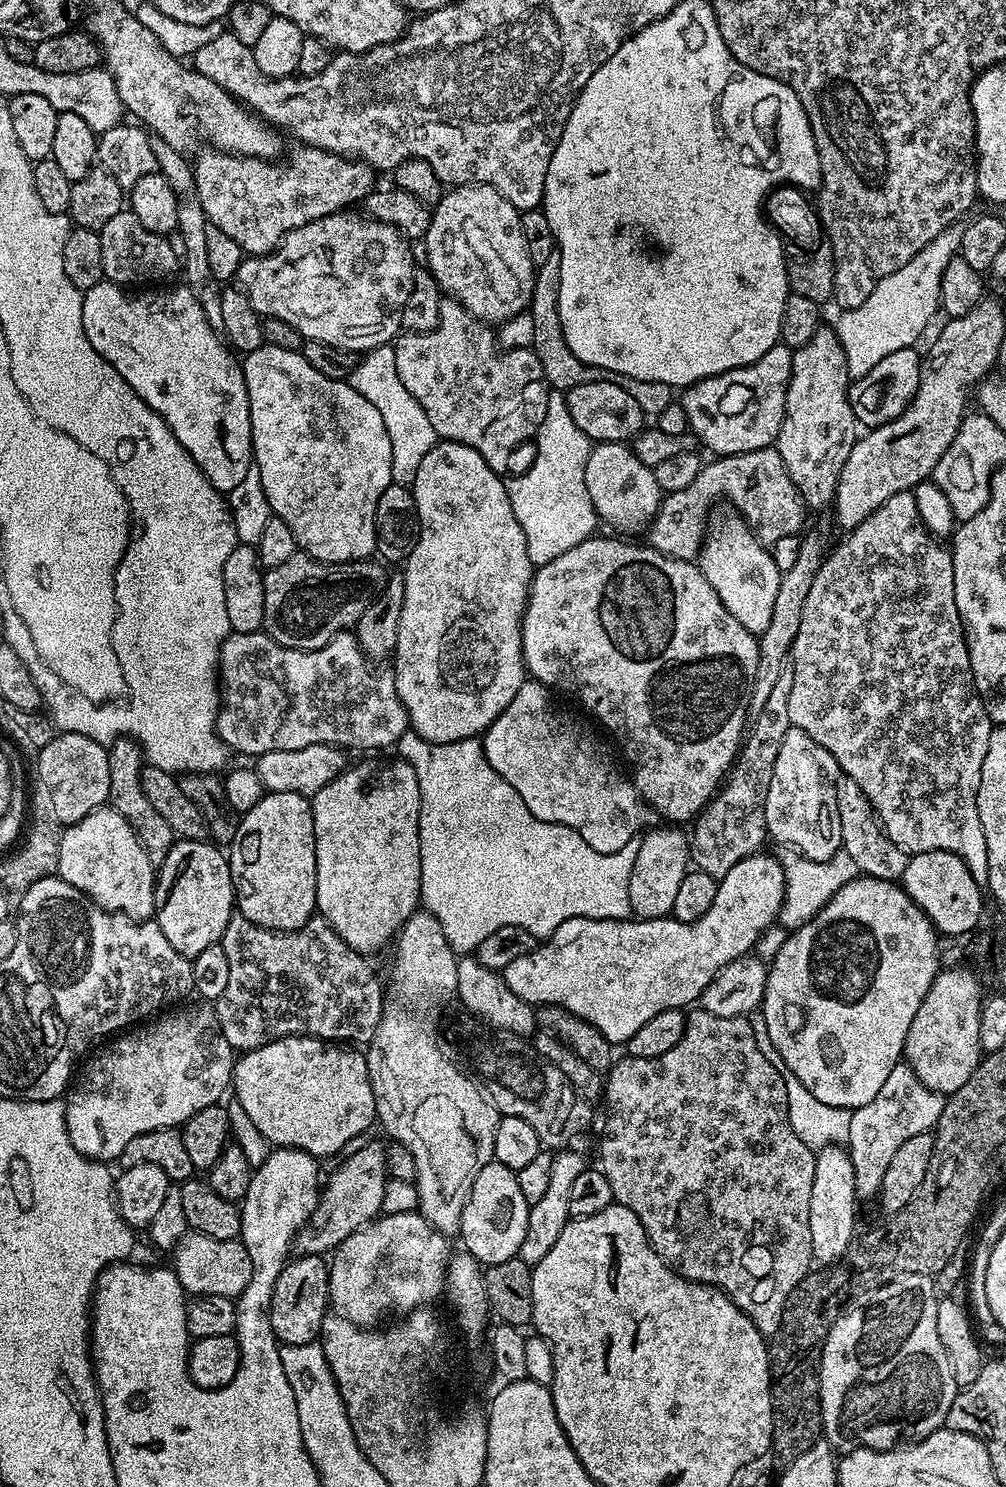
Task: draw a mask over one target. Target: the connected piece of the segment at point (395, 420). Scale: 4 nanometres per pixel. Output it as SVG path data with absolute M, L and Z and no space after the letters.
M392 344L373 348L363 358L357 359L350 373L350 383L354 390L358 390L358 394L362 394L362 398L366 398L366 402L374 402L378 414L382 414L382 422L386 422L386 434L390 434L393 481L411 486L418 474L418 466L422 466L422 458L430 454L432 447L438 443L438 437L434 426L430 426L430 418L426 418L426 410L422 410L414 394L402 386L402 378L398 378L394 362L395 353Z

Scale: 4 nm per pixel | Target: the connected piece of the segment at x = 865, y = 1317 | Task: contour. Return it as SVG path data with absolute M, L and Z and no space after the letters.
M898 1276L894 1282L890 1282L872 1293L867 1302L852 1307L856 1308L850 1309L849 1312L845 1311L834 1322L834 1326L824 1343L822 1358L820 1359L820 1409L824 1423L823 1439L831 1444L833 1449L839 1450L841 1453L853 1452L859 1448L883 1450L897 1447L905 1438L929 1436L930 1433L945 1427L948 1411L954 1402L958 1389L954 1382L954 1370L950 1370L950 1358L946 1358L942 1338L938 1338L938 1291L933 1277Z

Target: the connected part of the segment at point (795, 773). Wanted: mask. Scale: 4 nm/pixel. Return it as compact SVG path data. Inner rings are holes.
M797 728L786 730L786 739L782 741L782 747L778 750L778 762L774 762L774 778L770 778L770 794L766 794L766 826L768 827L768 836L776 839L780 846L787 846L789 849L795 849L801 856L806 859L814 860L830 860L835 852L841 849L842 842L842 822L838 822L838 794L836 786L842 779L842 773L838 762L834 758L834 754L830 754L822 746L818 746L818 742L814 742L814 738L810 738L810 734L806 734Z

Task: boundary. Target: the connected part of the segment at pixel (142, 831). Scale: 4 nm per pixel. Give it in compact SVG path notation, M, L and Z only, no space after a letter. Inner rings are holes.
M121 738L113 742L108 748L110 758L110 794L108 799L110 806L116 812L122 814L130 822L136 831L136 836L143 844L153 867L161 867L169 850L176 841L176 835L172 827L167 825L166 818L159 814L146 799L146 793L142 790L140 775L142 774L146 761L144 749L135 740Z

